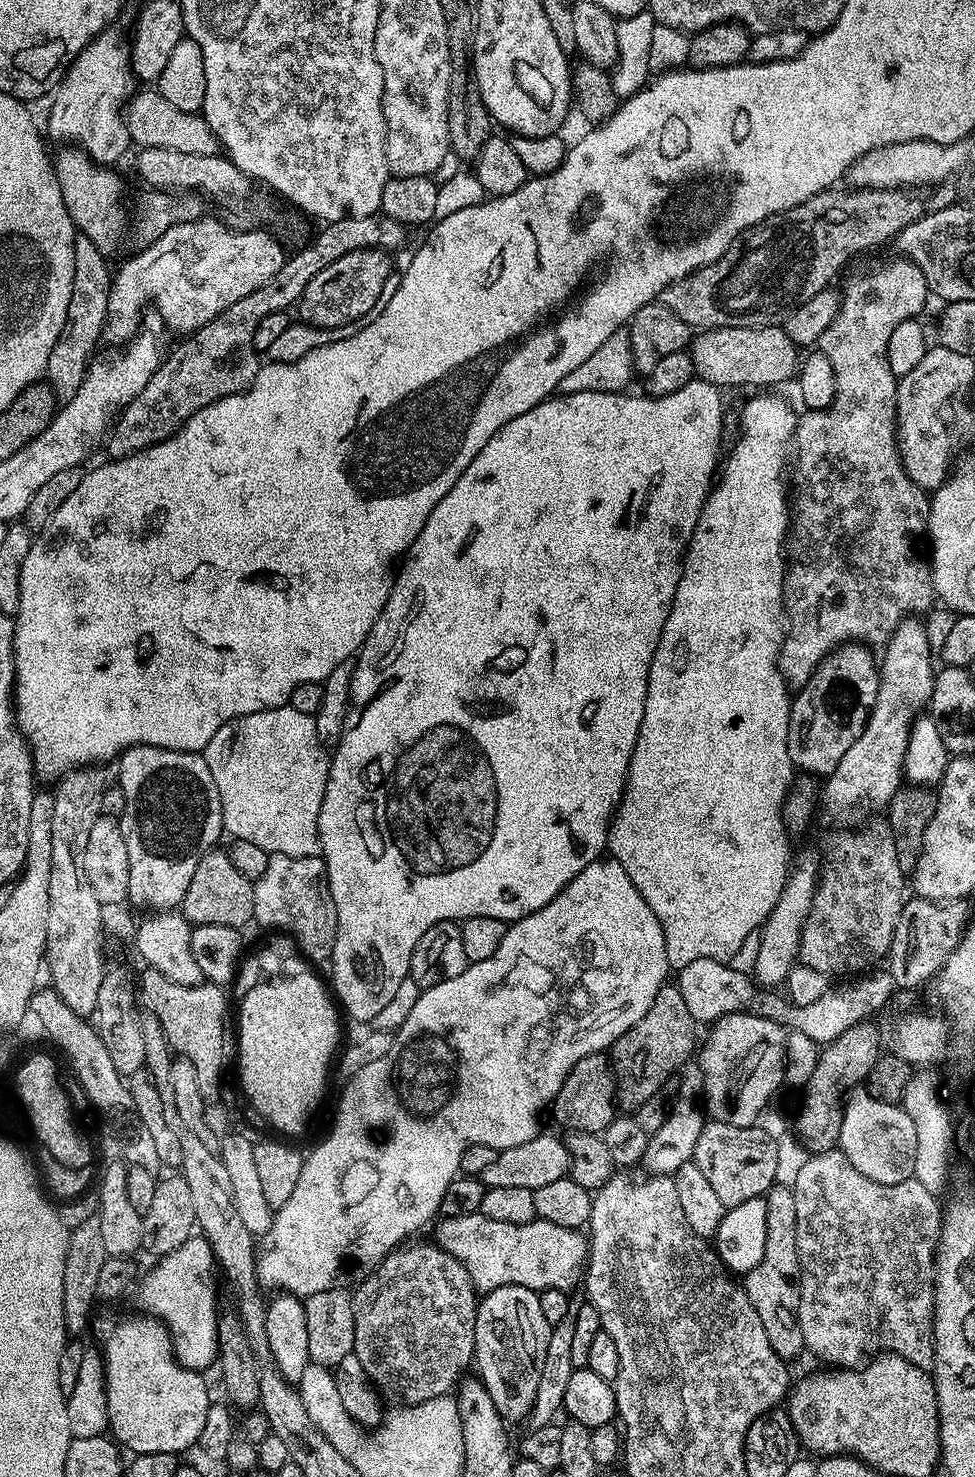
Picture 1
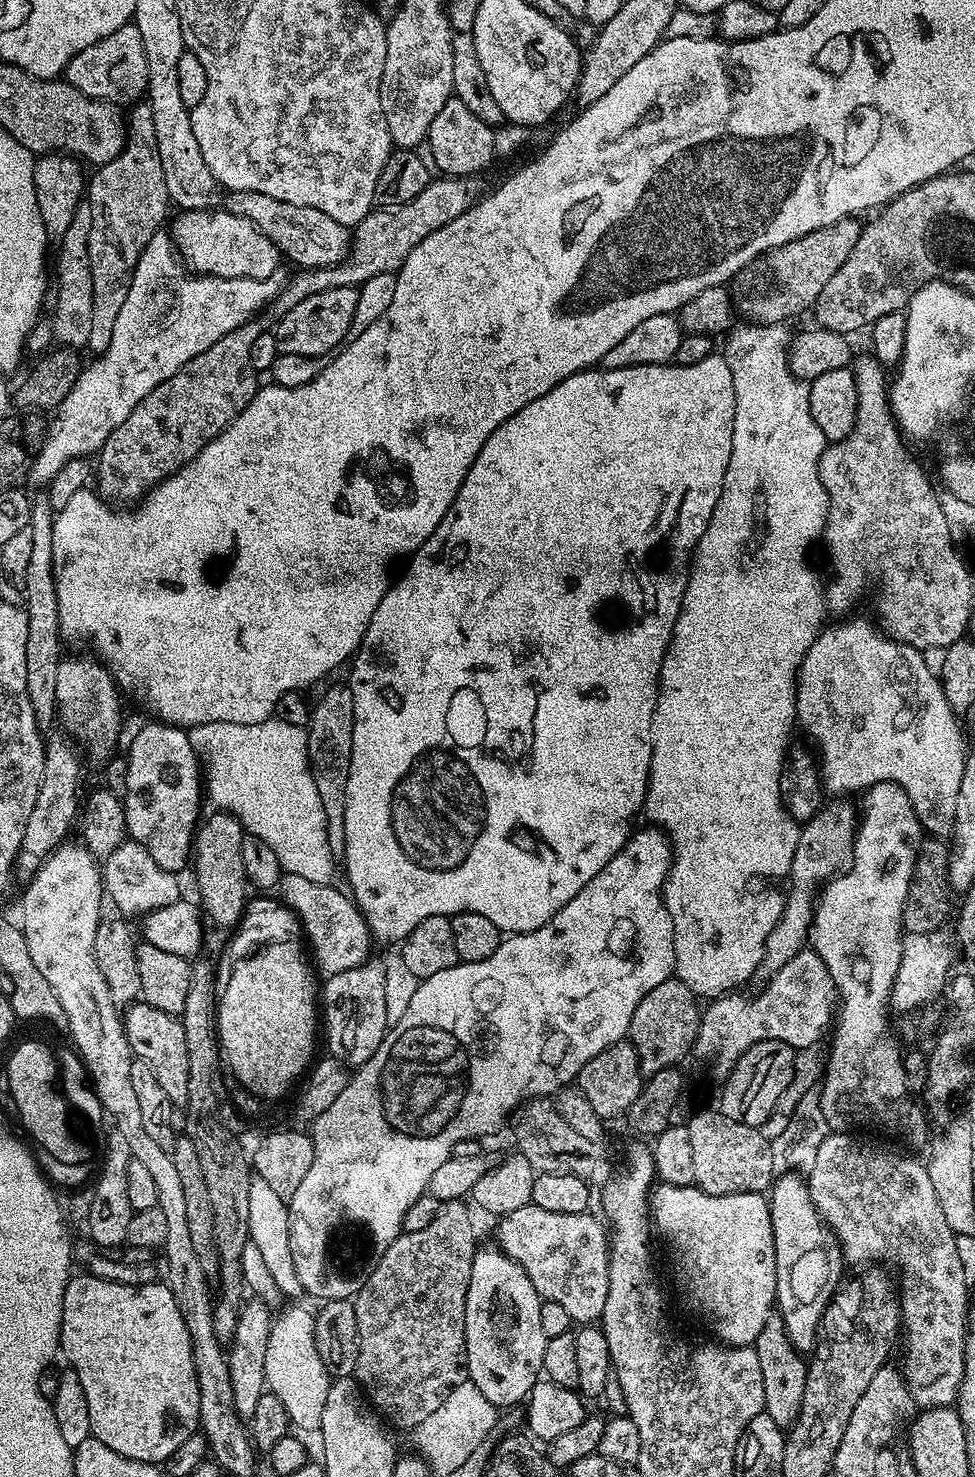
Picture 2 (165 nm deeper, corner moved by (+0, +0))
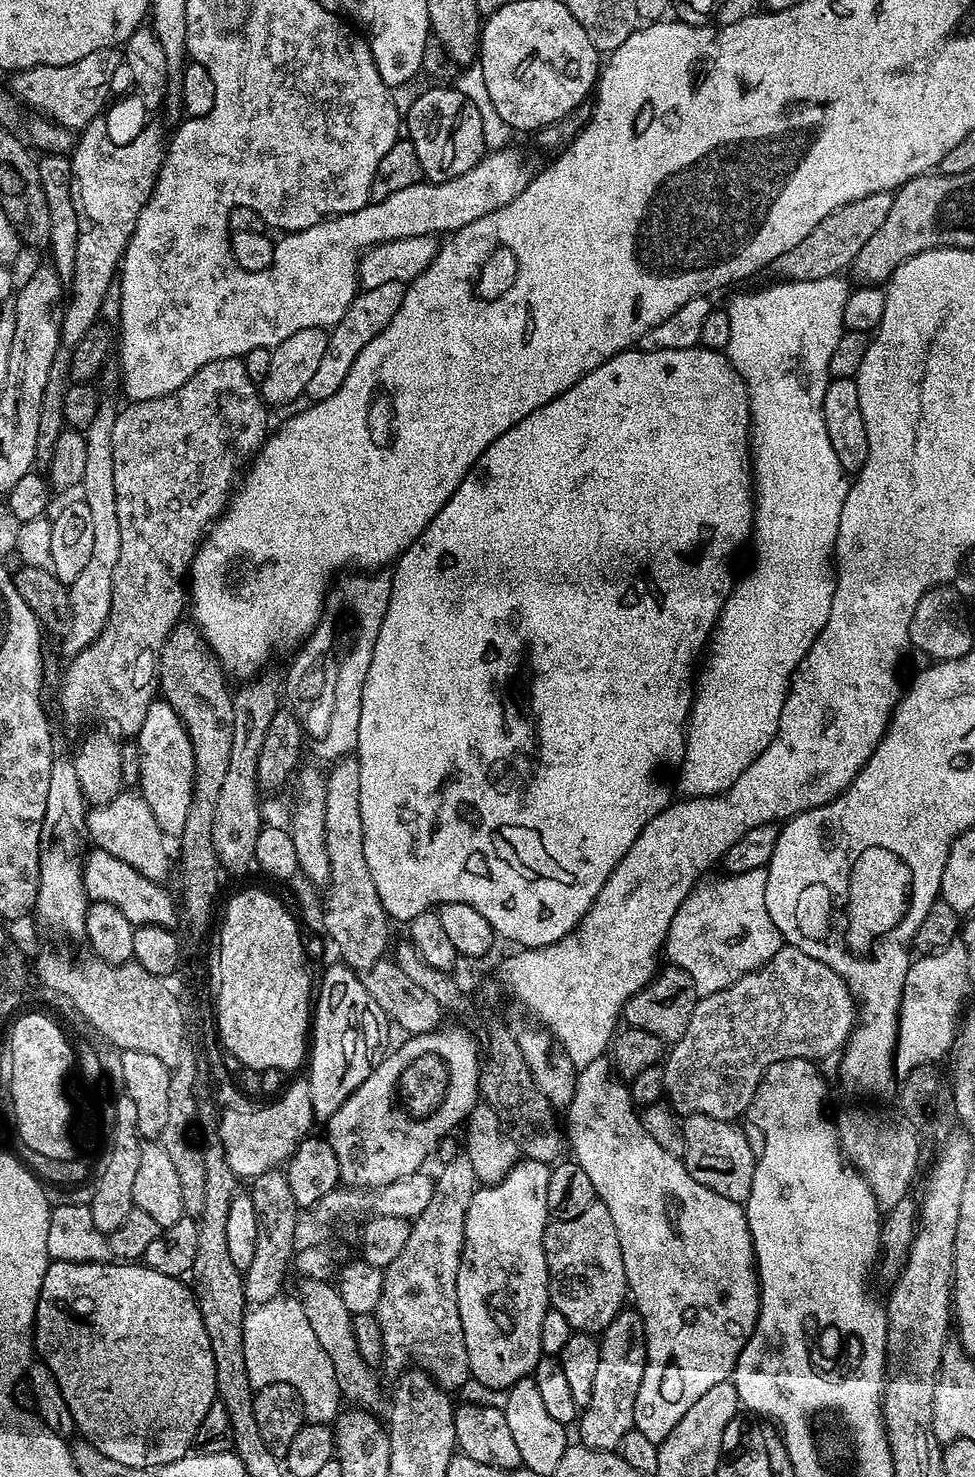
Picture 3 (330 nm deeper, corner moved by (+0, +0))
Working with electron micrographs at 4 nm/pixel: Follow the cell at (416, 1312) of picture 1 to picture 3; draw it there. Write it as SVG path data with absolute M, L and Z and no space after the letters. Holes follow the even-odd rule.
M459 1154L444 1164L440 1173L435 1173L434 1198L426 1205L426 1210L413 1220L409 1241L405 1249L384 1268L382 1295L378 1300L375 1315L382 1328L384 1363L383 1371L392 1376L402 1374L411 1364L425 1370L443 1389L463 1389L470 1379L468 1367L470 1358L466 1358L466 1338L462 1334L462 1314L458 1314L458 1266L460 1254L464 1249L464 1223L466 1210L474 1198L478 1181L474 1166L467 1154Z

